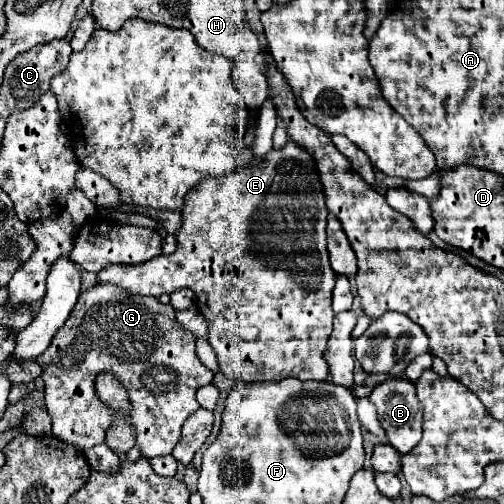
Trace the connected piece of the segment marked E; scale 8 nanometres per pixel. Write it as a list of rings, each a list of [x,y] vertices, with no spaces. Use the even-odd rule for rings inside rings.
[[[288,141],[282,149],[272,149],[270,153],[266,153],[264,157],[256,157],[252,155],[248,159],[246,165],[236,167],[228,177],[220,177],[220,179],[204,179],[200,181],[196,187],[192,187],[192,191],[188,193],[188,199],[184,199],[184,207],[182,207],[182,227],[176,233],[176,251],[172,255],[158,255],[156,259],[150,259],[148,263],[140,263],[140,265],[110,265],[106,267],[102,273],[98,273],[100,283],[114,283],[130,293],[140,293],[140,295],[154,295],[160,297],[162,293],[174,293],[182,287],[192,289],[196,293],[196,301],[198,301],[198,309],[200,313],[206,317],[208,321],[208,341],[216,353],[218,359],[218,367],[224,375],[228,375],[234,381],[276,381],[276,379],[284,379],[284,377],[298,377],[298,379],[316,379],[316,381],[324,381],[330,379],[330,371],[328,371],[328,363],[324,359],[324,351],[326,351],[326,341],[330,339],[330,331],[332,331],[332,319],[334,319],[334,311],[332,311],[332,287],[336,283],[336,273],[330,267],[328,261],[328,251],[326,251],[326,199],[324,199],[324,189],[320,183],[320,175],[316,169],[310,169],[306,165],[306,161],[314,161],[312,155],[308,151],[304,151],[304,147],[300,147],[294,141]],[[256,219],[262,219],[262,225],[256,227]]]

